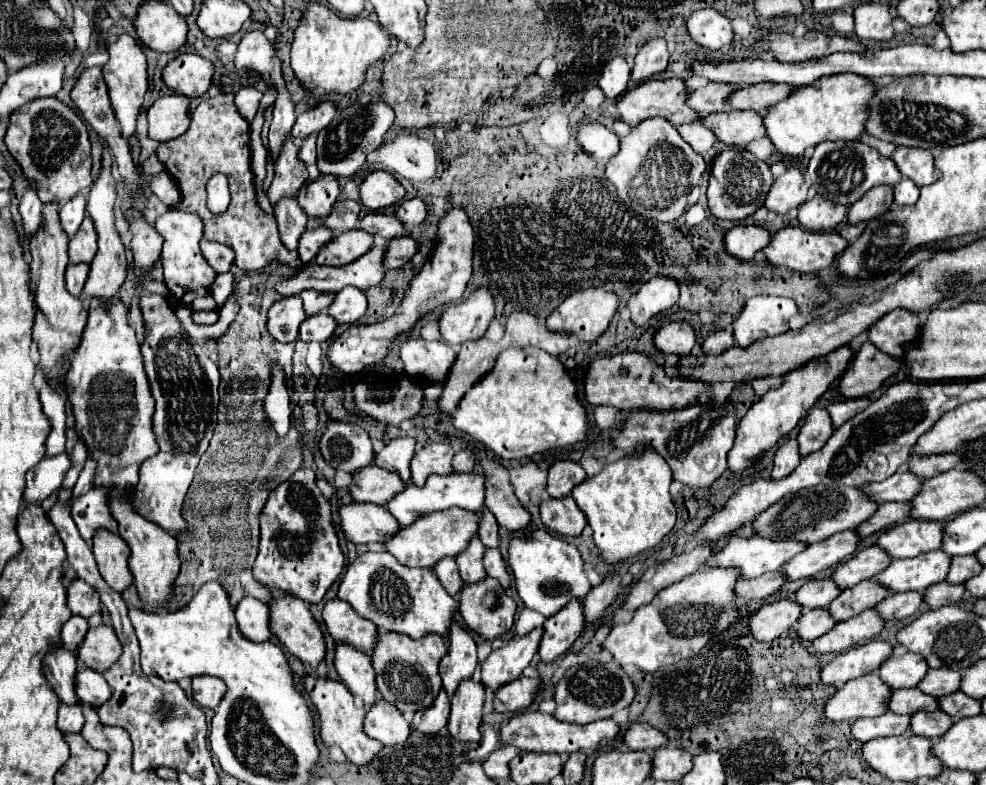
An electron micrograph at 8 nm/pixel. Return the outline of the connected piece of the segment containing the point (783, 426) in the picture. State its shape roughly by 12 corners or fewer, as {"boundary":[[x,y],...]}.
{"boundary":[[852,349],[784,375],[740,419],[728,469],[786,437],[844,373]]}

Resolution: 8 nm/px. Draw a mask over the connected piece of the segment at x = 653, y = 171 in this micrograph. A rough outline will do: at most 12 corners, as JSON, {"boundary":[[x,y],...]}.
{"boundary":[[654,117],[606,165],[640,215],[676,221],[704,159]]}

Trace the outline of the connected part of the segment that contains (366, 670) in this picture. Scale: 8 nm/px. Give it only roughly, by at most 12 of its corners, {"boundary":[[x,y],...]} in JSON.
{"boundary":[[336,643],[334,665],[362,705],[376,703],[376,673],[368,655]]}

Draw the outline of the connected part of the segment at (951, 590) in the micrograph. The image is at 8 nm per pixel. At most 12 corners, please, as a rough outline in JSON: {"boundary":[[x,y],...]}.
{"boundary":[[948,581],[926,589],[930,609],[956,605],[966,595],[964,583]]}

